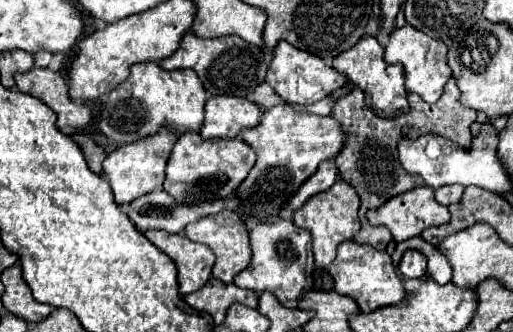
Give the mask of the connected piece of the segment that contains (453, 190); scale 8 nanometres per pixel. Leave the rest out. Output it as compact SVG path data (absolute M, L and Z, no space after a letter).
M457 184L441 186L435 190L435 200L443 206L449 206L449 204L457 204L457 200L461 200L461 194L463 194L463 188Z

